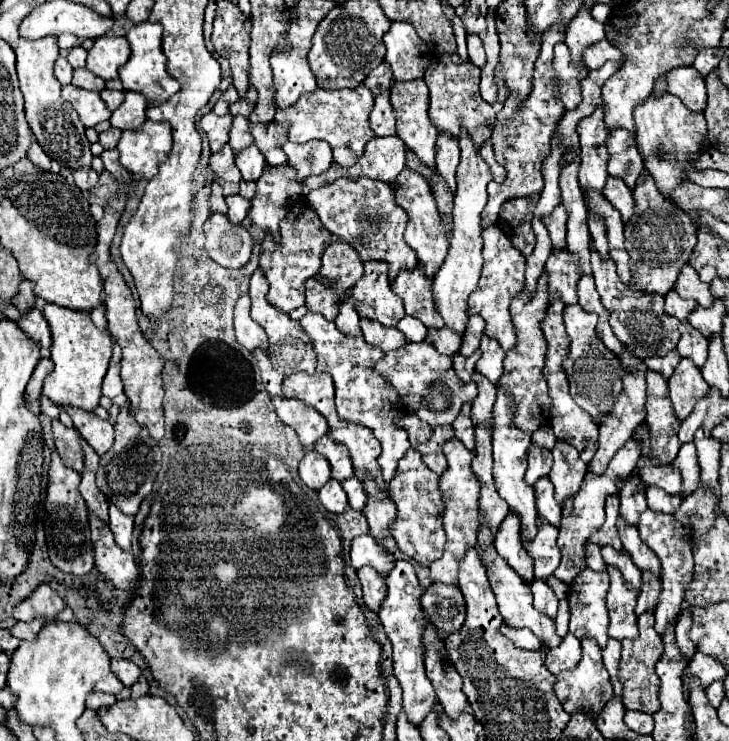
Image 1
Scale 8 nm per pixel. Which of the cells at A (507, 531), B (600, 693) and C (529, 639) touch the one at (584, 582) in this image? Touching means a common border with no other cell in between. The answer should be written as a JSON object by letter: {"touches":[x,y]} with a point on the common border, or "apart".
{"A":"apart","B":{"touches":[594,640]},"C":"apart"}

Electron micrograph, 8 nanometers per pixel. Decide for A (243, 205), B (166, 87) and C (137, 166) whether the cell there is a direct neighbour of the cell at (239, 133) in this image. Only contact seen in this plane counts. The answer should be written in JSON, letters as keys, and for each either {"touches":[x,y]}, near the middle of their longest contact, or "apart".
{"A":"apart","B":"apart","C":"apart"}

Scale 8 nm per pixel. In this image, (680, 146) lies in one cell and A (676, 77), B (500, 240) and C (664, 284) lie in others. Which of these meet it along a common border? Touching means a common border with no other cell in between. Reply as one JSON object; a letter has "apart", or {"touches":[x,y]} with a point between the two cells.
{"A":{"touches":[683,103]},"B":"apart","C":{"touches":[657,188]}}

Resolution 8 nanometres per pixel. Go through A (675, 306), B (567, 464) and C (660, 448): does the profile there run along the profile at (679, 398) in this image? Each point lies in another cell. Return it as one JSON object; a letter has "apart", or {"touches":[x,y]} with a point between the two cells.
{"A":"apart","B":"apart","C":{"touches":[671,402]}}

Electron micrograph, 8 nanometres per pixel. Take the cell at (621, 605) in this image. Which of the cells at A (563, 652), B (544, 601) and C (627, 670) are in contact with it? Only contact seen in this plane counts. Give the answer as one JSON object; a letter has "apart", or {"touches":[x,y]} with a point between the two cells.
{"A":"apart","B":"apart","C":{"touches":[637,631]}}

